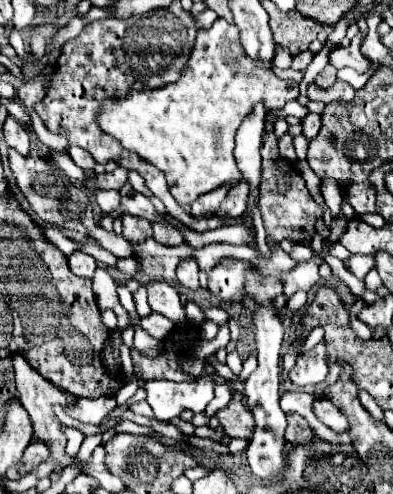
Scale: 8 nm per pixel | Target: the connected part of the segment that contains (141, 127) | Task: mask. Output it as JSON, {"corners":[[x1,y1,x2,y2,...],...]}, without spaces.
{"corners":[[216,19,210,29,198,31,190,59,182,69,178,81,160,89,130,91,128,95,108,97,98,111,98,125,124,149,134,151,148,163,156,165,166,175,172,197,180,205,190,205,200,195,216,189,218,185,224,185,226,181,240,181,234,161,234,135,250,109,258,101,264,101,266,109,280,109,294,97,298,97,298,85,294,81,278,79,270,69,262,69,258,61,246,57,238,41,238,27,226,23,224,19]]}

